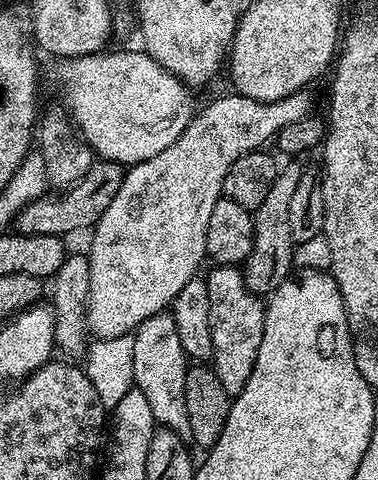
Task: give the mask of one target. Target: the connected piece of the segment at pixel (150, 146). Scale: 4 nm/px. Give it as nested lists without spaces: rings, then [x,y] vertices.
[[[144,50],[109,51],[62,63],[57,76],[65,94],[63,107],[81,138],[100,159],[132,166],[163,154],[187,130],[195,115],[194,93],[175,74],[165,72]]]

